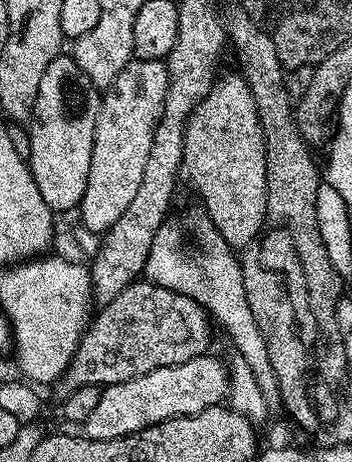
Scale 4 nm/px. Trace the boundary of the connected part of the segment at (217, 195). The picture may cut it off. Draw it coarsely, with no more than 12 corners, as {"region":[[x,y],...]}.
{"region":[[239,72],[184,127],[188,173],[233,251],[266,219],[266,143]]}

